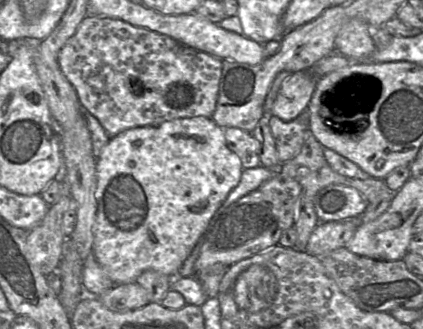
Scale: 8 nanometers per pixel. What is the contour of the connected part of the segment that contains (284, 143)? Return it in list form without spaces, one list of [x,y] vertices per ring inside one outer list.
[[[306,109],[291,121],[267,114],[267,121],[275,140],[281,164],[293,159],[301,150],[309,128],[309,113]]]

